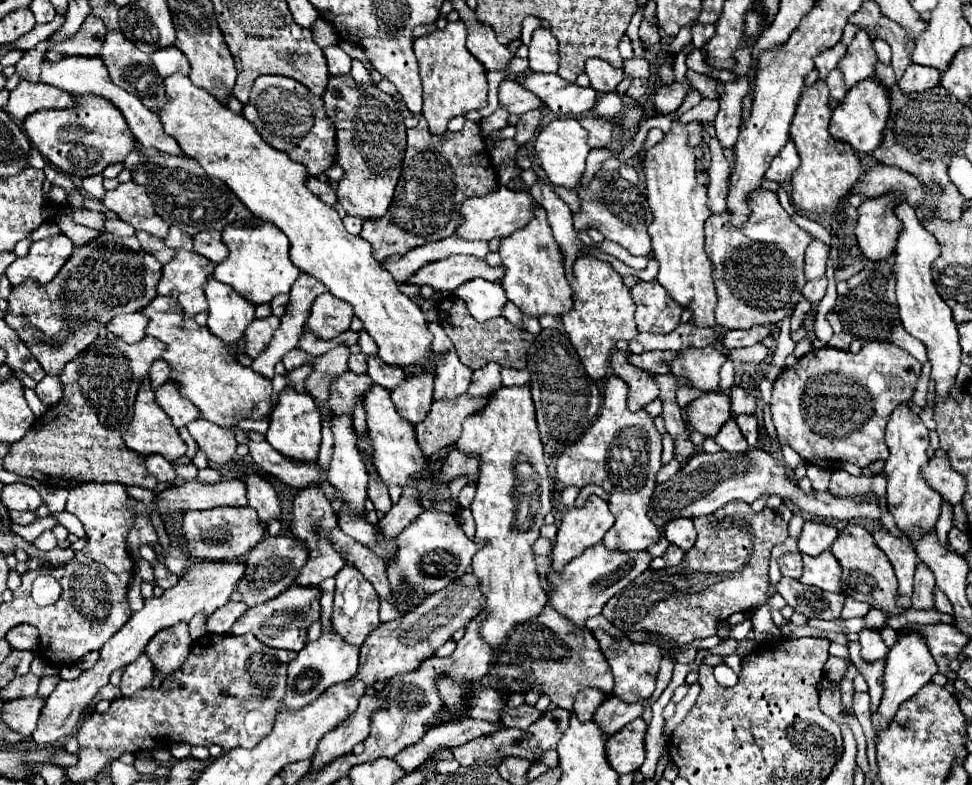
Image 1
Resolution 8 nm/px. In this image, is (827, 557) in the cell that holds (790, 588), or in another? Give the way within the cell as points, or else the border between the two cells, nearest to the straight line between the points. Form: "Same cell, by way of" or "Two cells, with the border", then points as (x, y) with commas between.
Two cells, with the border (800, 580), (800, 583), (803, 583), (804, 585), (814, 586), (824, 591), (841, 592)

